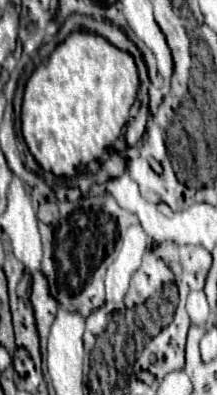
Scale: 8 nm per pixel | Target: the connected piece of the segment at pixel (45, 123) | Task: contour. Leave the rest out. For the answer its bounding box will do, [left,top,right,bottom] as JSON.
[21,29,139,177]

